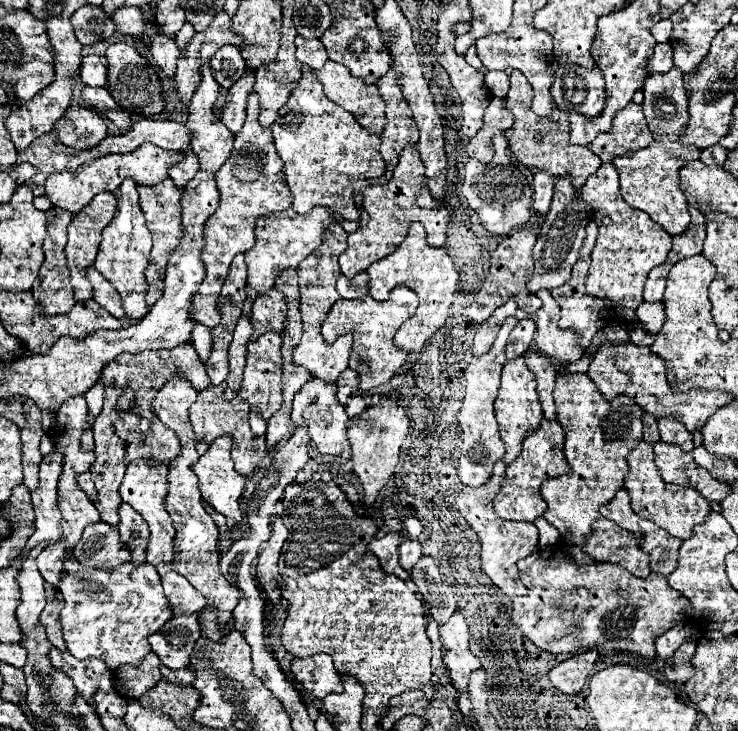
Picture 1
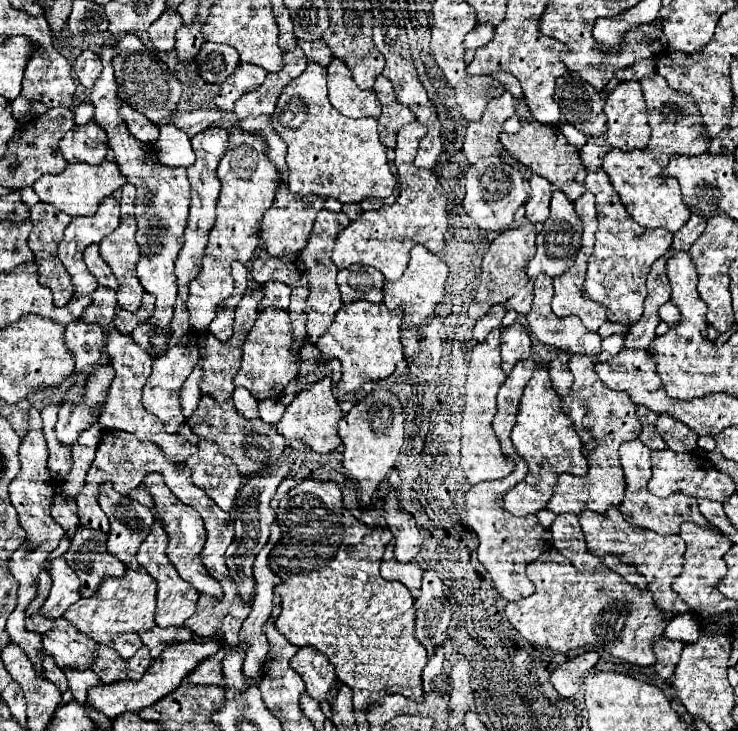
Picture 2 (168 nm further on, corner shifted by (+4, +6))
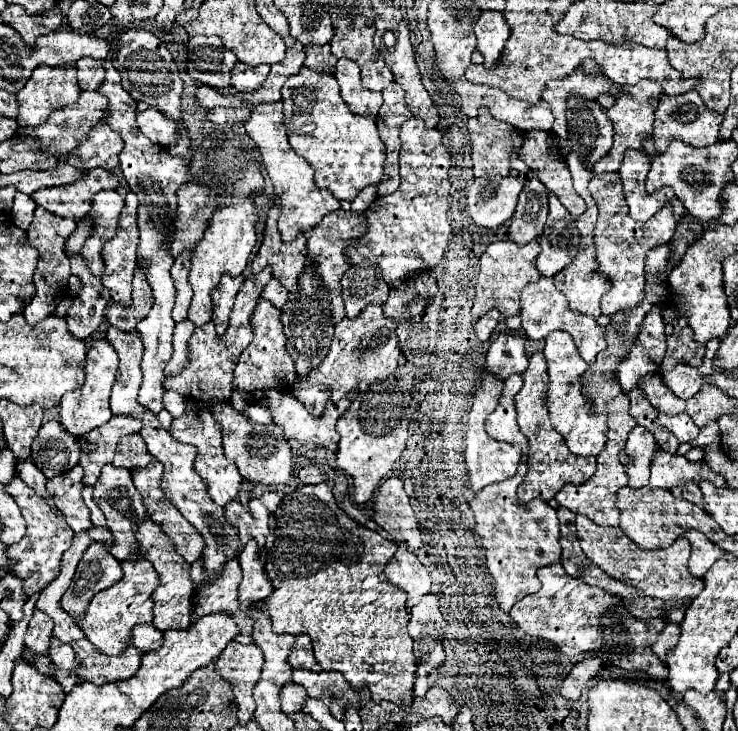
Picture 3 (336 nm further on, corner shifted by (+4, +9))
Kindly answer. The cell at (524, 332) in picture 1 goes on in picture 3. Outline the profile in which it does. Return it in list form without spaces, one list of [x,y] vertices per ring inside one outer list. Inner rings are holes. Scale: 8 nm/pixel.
[[[501,333],[495,341],[491,341],[487,351],[485,369],[497,379],[507,379],[513,373],[523,373],[527,369],[527,353],[525,353],[525,337]]]

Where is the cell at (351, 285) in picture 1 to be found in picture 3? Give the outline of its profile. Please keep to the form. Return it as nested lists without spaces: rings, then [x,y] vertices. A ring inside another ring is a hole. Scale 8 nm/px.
[[[369,261],[351,265],[341,279],[341,287],[345,313],[349,319],[355,319],[367,305],[383,305],[389,295],[389,287],[381,277],[379,267],[371,265]]]

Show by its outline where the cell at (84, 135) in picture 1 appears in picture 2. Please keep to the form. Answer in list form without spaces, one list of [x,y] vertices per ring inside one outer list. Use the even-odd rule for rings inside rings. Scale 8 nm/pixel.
[[[87,122],[87,126],[75,126],[59,142],[67,162],[87,162],[99,164],[107,154],[107,134],[97,122]]]

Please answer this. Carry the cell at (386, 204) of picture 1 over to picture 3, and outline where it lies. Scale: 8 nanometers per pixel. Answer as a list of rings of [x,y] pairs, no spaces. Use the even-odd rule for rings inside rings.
[[[417,117],[409,119],[401,127],[401,183],[393,195],[377,197],[365,211],[369,229],[357,241],[357,247],[347,249],[351,263],[363,259],[375,263],[383,271],[387,283],[405,277],[407,273],[421,271],[421,267],[433,267],[441,261],[449,239],[449,169],[451,153],[443,145],[443,135],[437,129],[427,129]]]

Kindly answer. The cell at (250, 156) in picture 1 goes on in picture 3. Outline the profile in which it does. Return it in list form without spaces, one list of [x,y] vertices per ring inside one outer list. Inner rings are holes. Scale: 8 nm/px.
[[[247,161],[247,169],[243,171],[243,177],[235,183],[235,193],[227,197],[231,205],[225,209],[215,211],[209,229],[205,231],[205,237],[197,245],[197,249],[191,255],[191,271],[189,271],[189,283],[193,287],[193,301],[189,307],[189,321],[197,327],[211,321],[211,289],[219,283],[223,273],[231,273],[233,277],[241,275],[247,259],[251,255],[251,249],[255,245],[255,223],[257,223],[257,207],[251,201],[251,193],[263,189],[263,175],[259,171],[259,165],[255,161]]]

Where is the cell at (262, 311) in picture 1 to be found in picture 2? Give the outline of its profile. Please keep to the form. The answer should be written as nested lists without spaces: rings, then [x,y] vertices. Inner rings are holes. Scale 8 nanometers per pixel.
[[[267,282],[261,286],[263,288],[263,300],[261,300],[261,306],[259,310],[265,310],[267,306],[275,306],[279,310],[287,310],[289,308],[289,294],[291,294],[291,288],[283,282]]]

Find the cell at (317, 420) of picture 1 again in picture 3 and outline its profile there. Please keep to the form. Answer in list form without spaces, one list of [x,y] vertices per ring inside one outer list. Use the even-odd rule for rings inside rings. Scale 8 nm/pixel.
[[[241,391],[241,395],[249,401],[249,403],[257,403],[257,405],[263,405],[263,407],[269,407],[271,415],[273,415],[273,423],[283,427],[285,435],[291,435],[291,439],[295,441],[301,441],[301,443],[313,443],[313,445],[327,445],[327,441],[337,441],[339,443],[339,433],[335,429],[335,423],[339,419],[339,413],[335,409],[335,405],[329,401],[325,405],[325,411],[321,417],[313,417],[309,415],[309,411],[303,407],[301,401],[297,401],[295,397],[291,397],[287,391],[257,391],[255,393],[245,393]]]

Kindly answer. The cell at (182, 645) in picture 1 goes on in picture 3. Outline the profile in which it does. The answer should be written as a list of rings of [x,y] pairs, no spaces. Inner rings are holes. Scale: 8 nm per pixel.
[[[151,623],[147,625],[135,625],[133,633],[131,633],[131,643],[133,647],[137,647],[141,653],[147,653],[151,649],[159,649],[163,643],[163,633],[159,629],[155,629]]]

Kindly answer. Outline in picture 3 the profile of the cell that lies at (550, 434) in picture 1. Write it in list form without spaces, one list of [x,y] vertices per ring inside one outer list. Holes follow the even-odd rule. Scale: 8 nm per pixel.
[[[537,351],[529,357],[529,367],[523,373],[523,387],[521,391],[515,395],[515,407],[517,407],[517,421],[521,431],[525,433],[525,437],[529,439],[529,471],[523,479],[523,483],[517,489],[517,497],[523,503],[529,503],[531,499],[553,499],[555,493],[567,485],[581,485],[587,479],[593,477],[595,473],[595,457],[579,457],[573,455],[567,445],[565,439],[553,429],[551,421],[549,421],[549,411],[545,405],[547,399],[547,363],[543,359],[543,351]]]

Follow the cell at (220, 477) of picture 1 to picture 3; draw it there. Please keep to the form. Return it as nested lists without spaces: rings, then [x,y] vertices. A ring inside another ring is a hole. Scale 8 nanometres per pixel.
[[[187,397],[187,407],[185,413],[181,417],[173,417],[171,423],[171,436],[178,442],[191,443],[197,447],[197,459],[195,459],[195,471],[203,477],[203,481],[207,483],[207,493],[209,497],[225,507],[229,501],[233,501],[239,493],[239,485],[241,485],[241,473],[237,471],[235,463],[231,463],[229,459],[225,459],[223,455],[223,447],[221,447],[221,431],[219,425],[213,419],[213,409],[205,403],[199,403],[191,397]]]

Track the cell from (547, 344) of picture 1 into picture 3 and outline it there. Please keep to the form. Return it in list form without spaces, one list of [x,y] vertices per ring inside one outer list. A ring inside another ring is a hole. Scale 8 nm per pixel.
[[[541,277],[537,283],[529,283],[521,291],[521,313],[519,315],[523,319],[523,331],[529,339],[545,339],[555,329],[567,331],[575,339],[579,355],[587,363],[593,363],[597,353],[605,349],[605,327],[597,325],[597,321],[591,319],[589,315],[581,315],[579,311],[571,311],[567,307],[567,301],[563,299],[563,293],[555,289],[553,279],[549,279],[549,277]]]

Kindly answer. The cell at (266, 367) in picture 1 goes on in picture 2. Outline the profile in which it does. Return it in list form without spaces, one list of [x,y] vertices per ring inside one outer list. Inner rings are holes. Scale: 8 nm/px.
[[[275,306],[263,310],[259,318],[255,320],[253,328],[247,334],[247,340],[243,344],[243,362],[233,378],[235,386],[243,386],[251,392],[253,398],[257,400],[267,400],[267,398],[279,398],[285,390],[285,386],[299,374],[299,364],[297,358],[291,354],[291,322],[287,312],[275,310]]]

